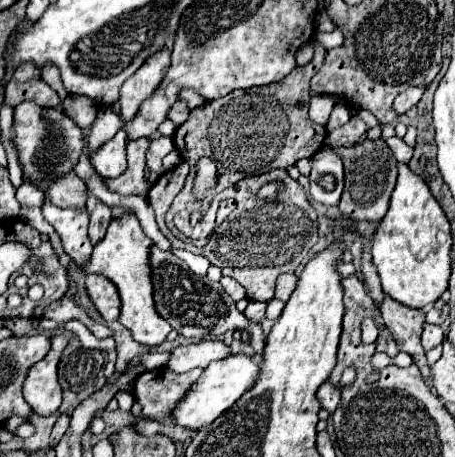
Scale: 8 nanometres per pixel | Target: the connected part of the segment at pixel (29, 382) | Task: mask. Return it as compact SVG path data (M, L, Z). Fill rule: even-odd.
M57 335L57 345L51 347L45 359L29 367L23 383L23 397L41 415L51 415L61 405L61 385L57 381L57 363L67 345L63 335Z

